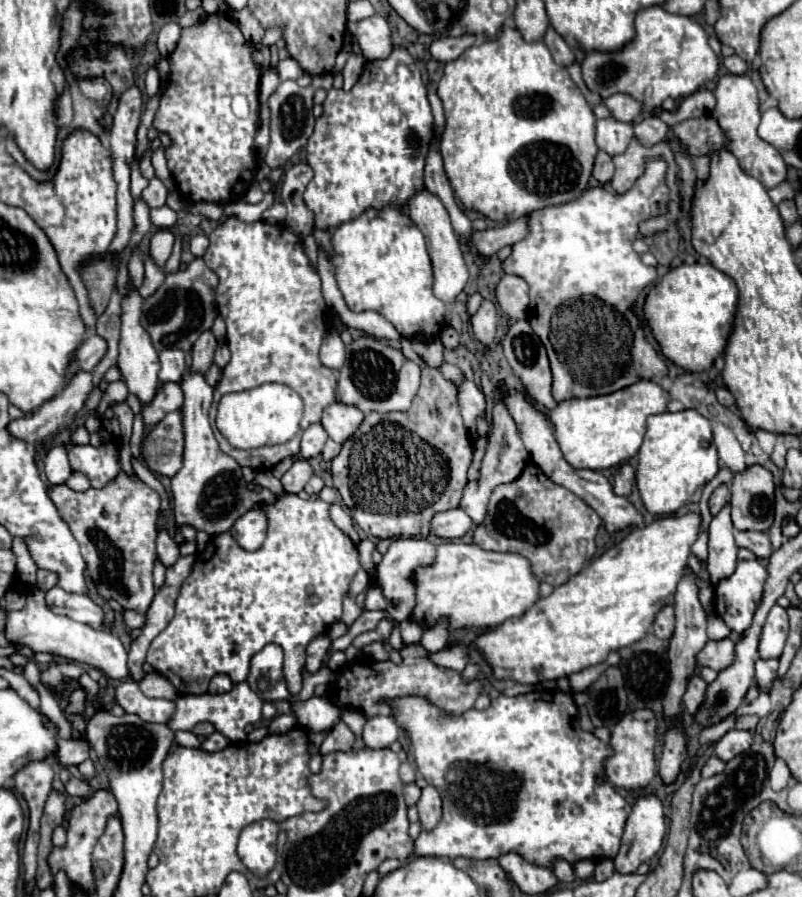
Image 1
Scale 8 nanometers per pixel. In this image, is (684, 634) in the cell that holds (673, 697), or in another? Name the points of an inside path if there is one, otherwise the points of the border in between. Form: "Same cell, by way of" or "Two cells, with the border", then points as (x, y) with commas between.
Same cell, by way of (680, 666)

